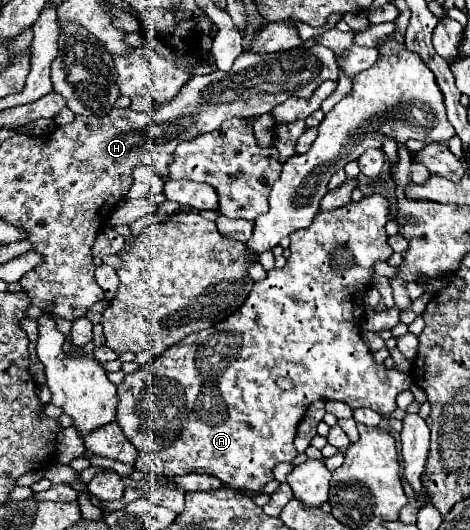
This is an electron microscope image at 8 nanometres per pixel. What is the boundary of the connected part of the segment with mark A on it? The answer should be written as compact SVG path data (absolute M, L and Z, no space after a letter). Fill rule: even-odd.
M373 194L373 196L363 198L359 202L351 202L351 204L343 206L343 210L317 214L313 224L307 230L297 230L295 234L289 236L291 238L291 256L287 258L285 268L281 268L281 270L273 268L267 272L265 280L255 282L251 294L247 296L247 300L243 302L243 306L235 314L227 316L223 322L217 322L215 326L211 326L207 330L201 330L201 332L187 336L183 342L177 342L175 346L167 348L161 356L157 356L155 360L151 360L145 366L141 366L137 372L125 376L125 380L117 386L117 398L119 398L117 424L121 426L127 440L133 442L133 446L139 452L137 462L135 462L135 470L147 472L147 474L157 474L157 476L179 476L179 474L187 474L187 472L211 474L211 476L217 476L229 488L247 488L253 492L261 492L263 486L273 478L271 470L275 468L275 464L291 462L297 456L295 446L293 446L293 438L295 438L297 426L303 420L311 402L337 400L337 402L345 402L349 408L367 406L367 408L379 412L381 416L389 416L391 412L397 410L395 400L403 390L411 388L411 384L413 384L411 376L405 372L399 372L395 368L387 368L385 364L377 364L373 360L373 352L361 340L361 318L365 312L363 296L371 288L369 276L373 274L373 264L377 260L387 260L393 254L391 246L387 244L387 234L385 234L387 216L389 216L389 204L379 194ZM175 430L179 432L177 438L169 440L169 434L173 434Z

